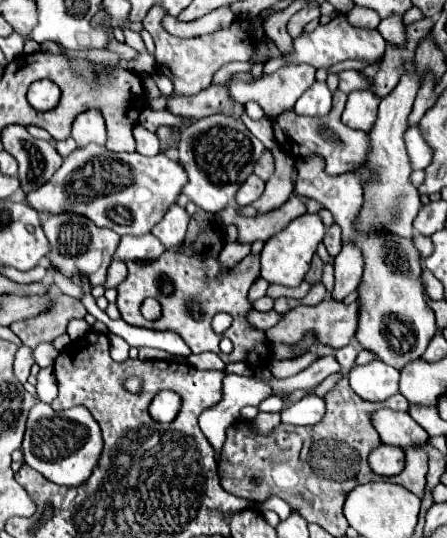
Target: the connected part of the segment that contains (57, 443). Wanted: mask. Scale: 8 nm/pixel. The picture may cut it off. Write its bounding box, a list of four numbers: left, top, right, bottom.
[23,403,103,487]

